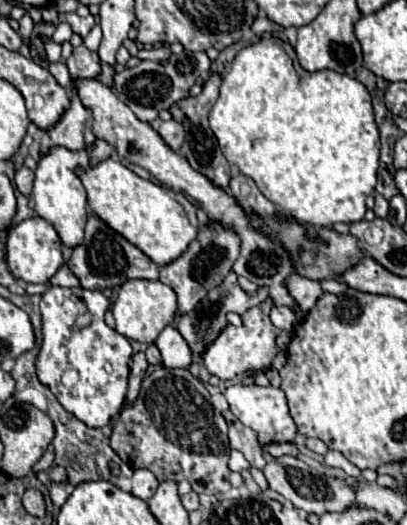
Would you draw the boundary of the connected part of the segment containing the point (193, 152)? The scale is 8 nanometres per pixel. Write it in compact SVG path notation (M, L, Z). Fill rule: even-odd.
M209 76L207 82L203 84L203 92L195 98L185 98L177 104L173 104L171 108L171 114L173 114L173 120L179 122L183 128L185 128L185 142L179 150L181 156L185 156L185 160L189 160L191 168L197 168L197 172L201 172L203 176L207 176L213 184L217 184L217 188L221 190L229 190L229 180L231 180L231 168L225 160L225 156L221 154L221 148L217 144L217 138L215 134L211 132L209 128L209 112L217 100L217 94L219 94L219 86L221 86L221 76Z

